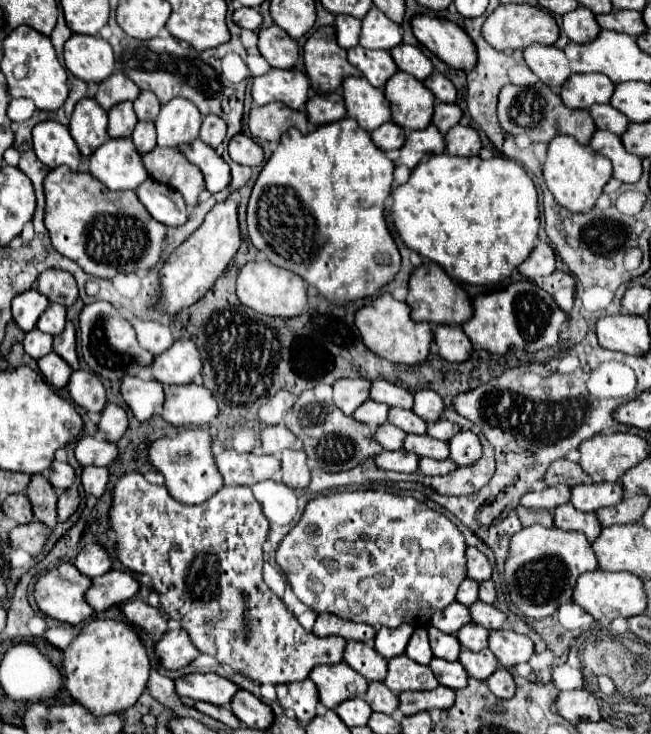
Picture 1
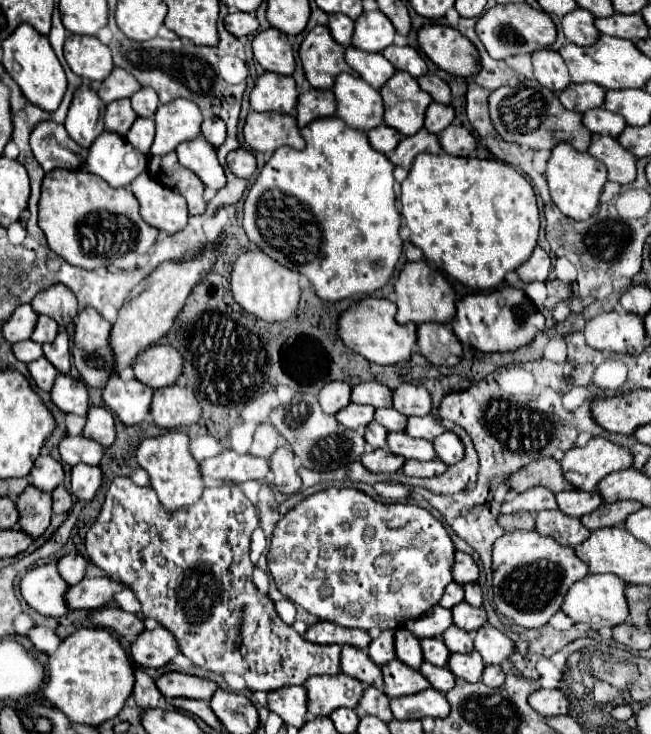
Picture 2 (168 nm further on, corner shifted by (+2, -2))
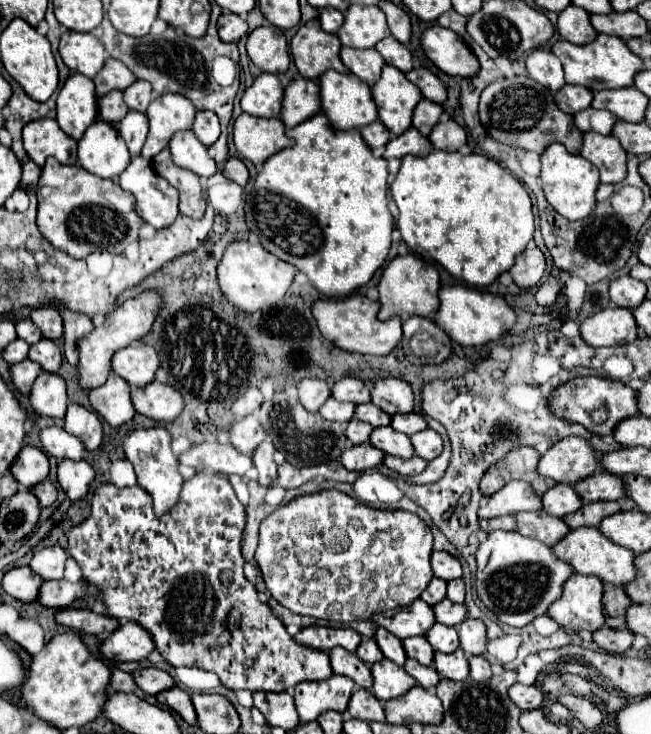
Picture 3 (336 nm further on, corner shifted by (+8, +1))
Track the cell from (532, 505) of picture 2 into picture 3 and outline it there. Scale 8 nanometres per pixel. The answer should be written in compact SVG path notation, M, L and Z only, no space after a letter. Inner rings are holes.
M513 480L505 484L499 492L489 496L487 504L479 510L479 518L495 518L503 514L517 514L523 510L541 510L541 496L533 492L531 484L523 480Z

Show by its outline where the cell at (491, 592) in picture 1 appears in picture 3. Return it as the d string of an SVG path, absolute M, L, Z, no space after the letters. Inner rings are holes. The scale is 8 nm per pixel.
M459 578L459 580L449 580L447 582L447 598L451 602L465 602L465 582Z

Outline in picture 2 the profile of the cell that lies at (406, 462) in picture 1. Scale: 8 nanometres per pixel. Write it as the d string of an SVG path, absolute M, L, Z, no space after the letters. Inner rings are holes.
M373 449L369 453L363 453L361 463L371 473L395 473L403 467L405 459L387 449Z

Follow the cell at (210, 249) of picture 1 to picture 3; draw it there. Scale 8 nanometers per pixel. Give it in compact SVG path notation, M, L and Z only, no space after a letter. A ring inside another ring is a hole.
M143 290L135 298L129 298L123 304L119 304L111 314L107 314L105 322L99 328L95 328L89 336L81 338L81 342L79 342L79 378L81 378L81 386L97 388L97 386L105 384L105 380L111 374L113 354L121 348L127 348L129 344L141 340L145 336L145 332L149 332L149 328L153 326L153 320L157 318L159 310L161 310L161 294L157 294L153 290Z

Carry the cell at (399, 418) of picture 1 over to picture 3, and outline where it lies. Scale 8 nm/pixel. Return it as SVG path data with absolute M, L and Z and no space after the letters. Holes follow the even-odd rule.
M361 404L355 408L355 416L361 418L363 422L369 422L373 426L389 426L391 424L391 416L381 412L381 408L377 408L375 404Z

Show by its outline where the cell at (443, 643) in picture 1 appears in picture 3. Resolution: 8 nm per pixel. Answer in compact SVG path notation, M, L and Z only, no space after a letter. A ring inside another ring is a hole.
M413 636L413 638L405 638L403 640L403 646L405 646L405 652L409 658L421 662L423 666L431 666L433 664L433 656L435 656L435 650L433 646L427 644L425 636Z

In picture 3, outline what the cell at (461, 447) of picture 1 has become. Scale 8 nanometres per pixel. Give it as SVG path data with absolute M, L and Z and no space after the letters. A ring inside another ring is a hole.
M431 428L413 434L411 442L415 446L415 454L425 458L425 460L433 460L433 456L437 456L443 448L443 438Z

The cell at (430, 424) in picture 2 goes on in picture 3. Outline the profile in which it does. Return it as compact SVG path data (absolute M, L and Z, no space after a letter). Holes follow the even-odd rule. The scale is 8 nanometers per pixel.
M409 412L409 414L395 414L393 420L391 420L391 428L397 430L397 432L403 432L407 436L415 434L415 432L421 432L427 428L427 422L423 418L423 414L417 414L417 412Z

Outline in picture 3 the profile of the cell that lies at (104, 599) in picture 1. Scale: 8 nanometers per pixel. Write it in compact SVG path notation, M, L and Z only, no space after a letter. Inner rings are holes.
M47 580L39 590L39 602L49 608L69 608L75 600L81 600L87 594L89 582L69 582L69 580Z

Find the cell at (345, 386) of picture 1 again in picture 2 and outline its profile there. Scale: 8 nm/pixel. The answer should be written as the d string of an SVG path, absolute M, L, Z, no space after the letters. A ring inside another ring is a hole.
M331 381L325 383L325 387L319 391L319 403L321 409L329 415L335 415L339 409L347 407L351 401L351 387L343 381Z

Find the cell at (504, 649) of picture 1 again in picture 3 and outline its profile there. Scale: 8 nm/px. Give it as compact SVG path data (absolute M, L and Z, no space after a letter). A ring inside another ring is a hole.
M467 618L461 626L457 626L459 630L459 640L461 640L461 648L465 650L467 656L477 656L485 652L487 646L487 628L481 620L475 618Z

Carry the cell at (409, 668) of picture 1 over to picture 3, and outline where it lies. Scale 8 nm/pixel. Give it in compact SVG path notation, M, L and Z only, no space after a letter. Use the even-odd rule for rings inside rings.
M385 658L377 664L373 664L371 672L373 672L373 678L375 678L375 684L373 684L371 690L381 702L397 698L417 684L417 680L413 680L405 672L403 666L397 666L397 664L393 664L391 660L385 660Z

